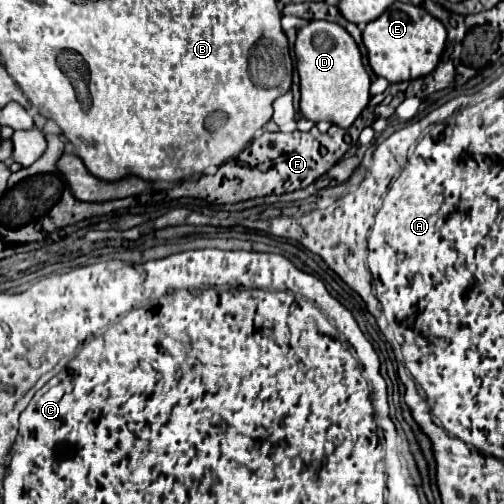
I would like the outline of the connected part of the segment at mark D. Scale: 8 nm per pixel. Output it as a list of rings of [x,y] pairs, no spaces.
[[[311,20],[297,32],[295,56],[301,76],[301,114],[315,124],[327,120],[335,126],[349,128],[371,100],[371,76],[363,66],[363,56],[353,36],[335,22]]]

